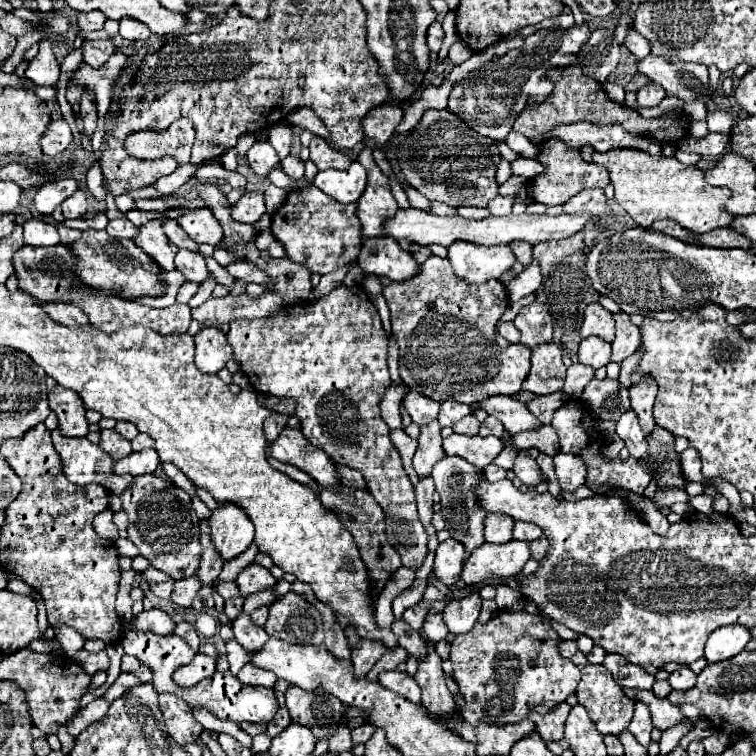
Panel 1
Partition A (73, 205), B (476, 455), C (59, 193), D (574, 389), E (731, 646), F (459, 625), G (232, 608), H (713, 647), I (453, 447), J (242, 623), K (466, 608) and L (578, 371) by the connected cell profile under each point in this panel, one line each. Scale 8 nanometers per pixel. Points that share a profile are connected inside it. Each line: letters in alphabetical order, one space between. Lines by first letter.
A
B I
C
D L
E H
F K
G
J

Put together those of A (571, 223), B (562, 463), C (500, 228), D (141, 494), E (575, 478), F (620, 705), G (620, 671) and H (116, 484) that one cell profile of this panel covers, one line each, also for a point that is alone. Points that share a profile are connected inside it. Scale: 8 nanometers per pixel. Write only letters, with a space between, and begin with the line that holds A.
A C
B E
D
F
G
H

